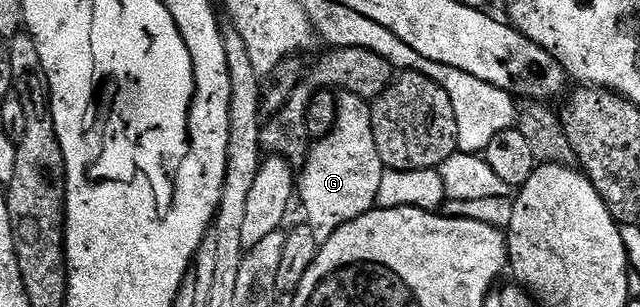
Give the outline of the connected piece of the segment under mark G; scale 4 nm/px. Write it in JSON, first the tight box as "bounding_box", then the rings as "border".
{"bounding_box":[297,97,385,244],"border":[[[352,97],[350,101],[351,126],[336,126],[333,135],[335,146],[325,147],[323,154],[308,153],[297,178],[297,198],[303,201],[303,210],[307,213],[306,225],[313,228],[313,236],[321,244],[327,242],[337,228],[357,220],[357,216],[367,214],[376,207],[385,171],[373,137],[368,99]]]}

